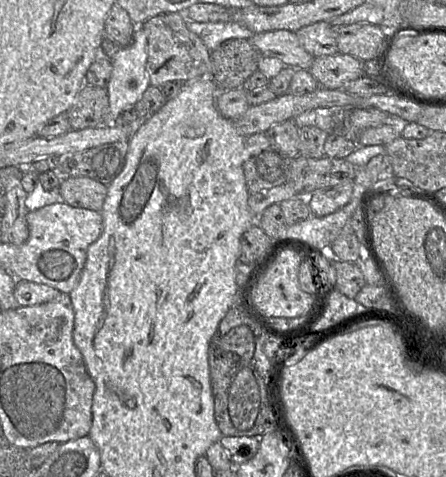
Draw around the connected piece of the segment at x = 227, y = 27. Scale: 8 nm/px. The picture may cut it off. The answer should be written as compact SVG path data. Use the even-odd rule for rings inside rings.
M187 22L187 28L195 33L210 50L216 49L229 39L250 39L254 33L233 22Z

